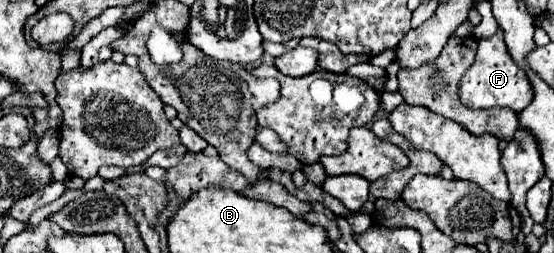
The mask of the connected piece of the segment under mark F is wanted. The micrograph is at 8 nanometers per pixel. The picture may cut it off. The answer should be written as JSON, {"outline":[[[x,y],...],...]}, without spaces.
{"outline":[[[498,31],[490,39],[478,41],[476,61],[470,65],[466,75],[460,81],[460,101],[468,109],[488,109],[488,107],[510,107],[512,111],[520,113],[524,107],[530,105],[534,97],[530,79],[526,71],[516,67],[514,59],[508,55],[508,47],[504,43],[504,33]]]}

